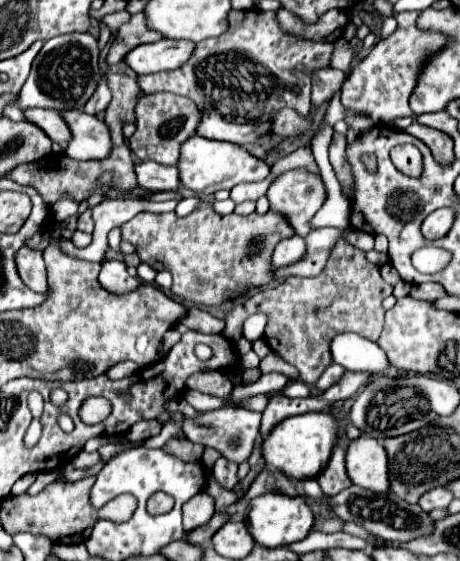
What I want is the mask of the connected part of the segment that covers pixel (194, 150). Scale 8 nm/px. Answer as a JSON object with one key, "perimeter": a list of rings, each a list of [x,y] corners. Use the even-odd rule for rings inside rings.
{"perimeter":[[[190,137],[180,147],[180,159],[176,163],[176,169],[180,173],[180,185],[184,189],[190,189],[194,193],[214,195],[220,189],[232,189],[238,183],[252,183],[252,181],[264,181],[270,173],[270,167],[262,161],[246,153],[242,147],[224,143],[224,141],[212,141],[202,137]]]}

